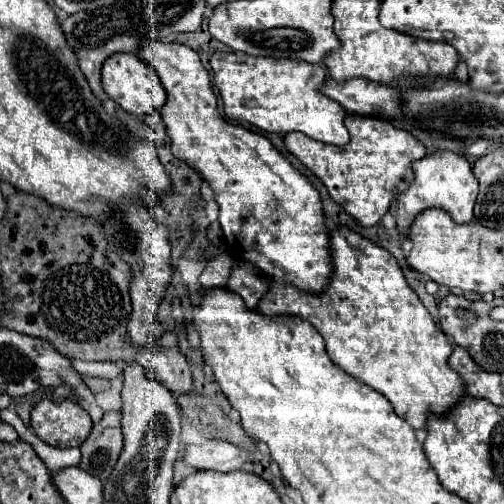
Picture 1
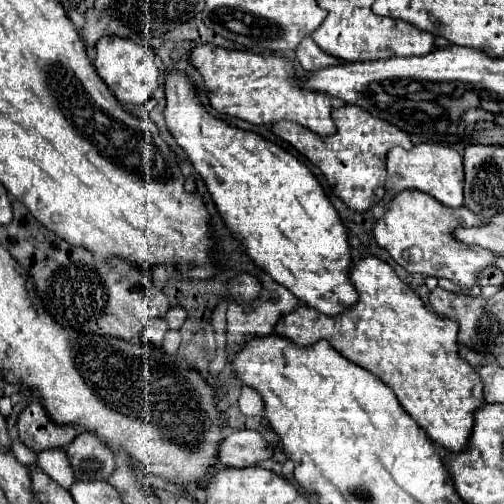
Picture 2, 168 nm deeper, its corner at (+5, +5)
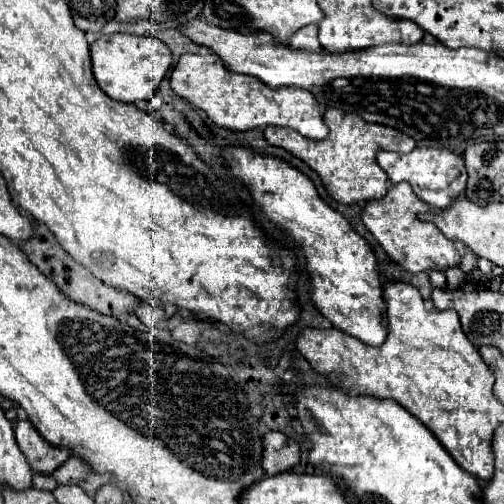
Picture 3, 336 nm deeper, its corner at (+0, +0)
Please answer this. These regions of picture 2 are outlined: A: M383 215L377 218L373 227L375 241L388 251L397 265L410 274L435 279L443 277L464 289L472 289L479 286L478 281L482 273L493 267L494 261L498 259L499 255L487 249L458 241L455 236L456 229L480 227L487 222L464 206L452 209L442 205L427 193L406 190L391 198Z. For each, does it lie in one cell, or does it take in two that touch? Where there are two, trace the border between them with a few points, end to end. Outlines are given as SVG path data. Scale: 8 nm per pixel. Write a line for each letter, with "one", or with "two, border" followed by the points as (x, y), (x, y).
A: one

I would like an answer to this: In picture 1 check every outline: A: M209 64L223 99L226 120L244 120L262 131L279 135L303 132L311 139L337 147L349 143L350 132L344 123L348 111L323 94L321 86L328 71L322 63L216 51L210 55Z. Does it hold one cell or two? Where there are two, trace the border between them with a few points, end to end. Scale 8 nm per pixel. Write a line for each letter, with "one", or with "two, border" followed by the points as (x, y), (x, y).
A: one

